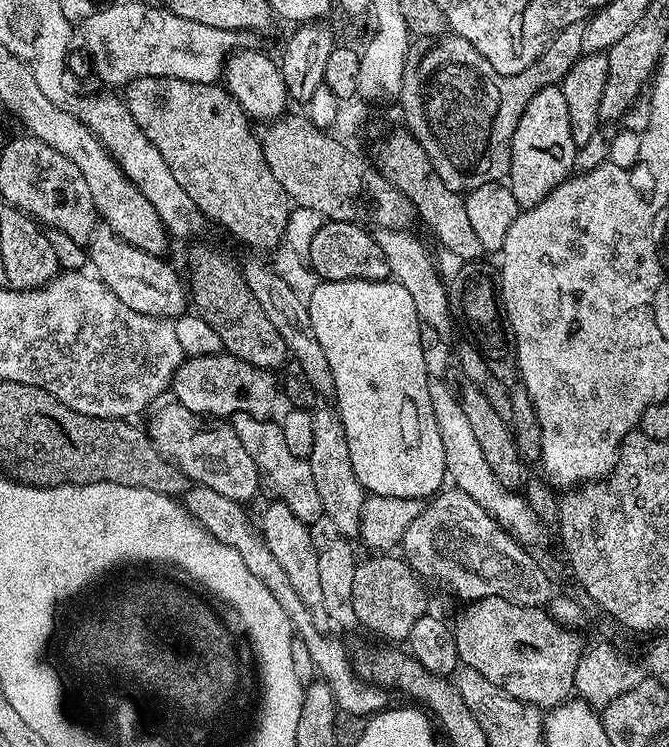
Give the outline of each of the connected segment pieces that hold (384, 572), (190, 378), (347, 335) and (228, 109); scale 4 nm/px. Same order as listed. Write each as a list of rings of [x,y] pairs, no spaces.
[[[372,554],[369,560],[361,559],[354,570],[352,602],[357,622],[361,629],[369,628],[381,636],[381,641],[396,642],[392,640],[407,641],[411,627],[418,618],[422,618],[429,611],[428,596],[420,589],[421,577],[417,576],[407,563],[396,554]]]
[[[227,354],[217,356],[189,356],[182,361],[177,367],[170,381],[170,392],[173,392],[175,403],[181,404],[186,410],[201,413],[209,418],[235,418],[239,415],[252,416],[255,420],[267,420],[273,415],[272,413],[272,396],[268,393],[268,384],[264,380],[260,380],[262,376],[261,369],[255,368],[252,364],[247,364],[241,360],[237,360]]]
[[[391,278],[387,280],[325,280],[317,283],[317,285],[317,288],[309,296],[306,296],[310,326],[314,330],[314,338],[318,338],[318,346],[322,346],[322,354],[326,354],[330,372],[333,374],[334,401],[336,400],[334,408],[344,427],[350,466],[358,478],[360,487],[364,489],[365,493],[374,496],[389,496],[390,498],[420,500],[437,495],[446,484],[446,450],[442,450],[439,446],[420,448],[420,439],[424,436],[424,420],[426,424],[425,413],[430,409],[430,394],[428,393],[430,375],[428,376],[428,364],[424,361],[427,360],[426,354],[422,350],[422,342],[420,341],[422,321],[418,310],[414,310],[414,298],[410,298],[406,286],[402,286]]]
[[[138,77],[135,80],[129,80],[123,89],[122,96],[134,118],[134,122],[142,130],[142,134],[158,150],[158,154],[162,154],[166,166],[170,168],[170,174],[174,174],[174,178],[178,180],[178,186],[182,186],[182,190],[186,190],[186,194],[190,194],[194,206],[198,206],[198,210],[205,218],[211,223],[213,220],[214,223],[221,224],[234,239],[241,240],[248,248],[275,250],[280,246],[286,230],[290,201],[287,194],[284,193],[284,188],[278,182],[278,178],[274,178],[274,174],[270,174],[270,166],[266,166],[266,158],[260,152],[260,141],[254,128],[252,132],[251,126],[253,127],[253,125],[250,123],[248,113],[242,110],[242,106],[231,96],[227,87],[221,86],[219,83],[195,84],[192,81],[183,81],[181,78],[174,77]]]

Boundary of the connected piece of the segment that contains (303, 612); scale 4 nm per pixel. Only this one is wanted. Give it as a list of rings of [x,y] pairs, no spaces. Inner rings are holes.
[[[197,484],[189,487],[184,493],[182,507],[204,531],[211,534],[217,544],[225,544],[228,549],[237,552],[240,560],[246,562],[250,574],[254,574],[254,578],[258,578],[258,582],[262,582],[262,586],[266,586],[266,590],[270,590],[270,594],[278,598],[278,606],[286,610],[286,618],[292,623],[293,633],[306,644],[319,679],[325,680],[330,686],[337,709],[341,713],[349,712],[352,716],[364,716],[363,718],[371,717],[381,711],[381,689],[367,679],[361,678],[354,664],[352,668],[352,660],[338,637],[327,636],[326,633],[316,629],[316,620],[312,617],[307,602],[292,585],[295,584],[293,577],[288,576],[286,570],[282,570],[282,562],[278,562],[278,558],[270,554],[263,536],[254,527],[253,521],[252,524],[248,521],[248,516],[244,513],[245,505],[241,501],[226,498],[226,494],[218,494],[218,490],[210,490],[206,486]]]

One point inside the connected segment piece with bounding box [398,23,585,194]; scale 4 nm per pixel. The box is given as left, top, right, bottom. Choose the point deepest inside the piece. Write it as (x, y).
(461, 111)

